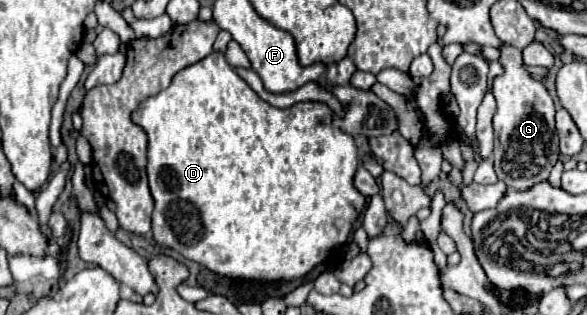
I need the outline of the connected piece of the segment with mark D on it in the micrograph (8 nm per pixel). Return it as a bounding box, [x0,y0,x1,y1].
[131,51,365,281]

